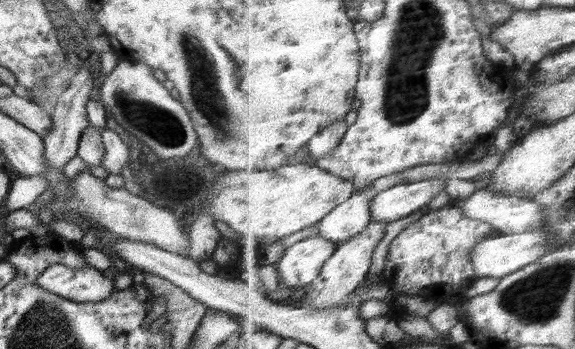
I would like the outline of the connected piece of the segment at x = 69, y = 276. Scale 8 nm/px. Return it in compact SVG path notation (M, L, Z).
M52 264L38 275L36 283L36 286L56 294L58 298L78 303L102 303L102 300L117 292L114 281L92 266L78 270Z

